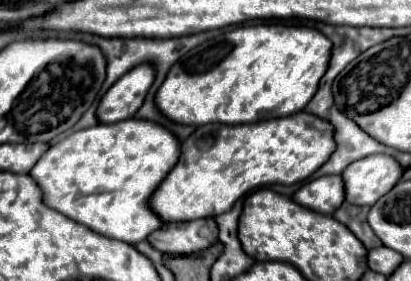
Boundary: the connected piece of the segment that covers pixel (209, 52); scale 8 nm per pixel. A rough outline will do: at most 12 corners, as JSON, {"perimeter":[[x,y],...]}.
{"perimeter":[[241,25],[176,61],[156,93],[180,125],[304,111],[332,43]]}

